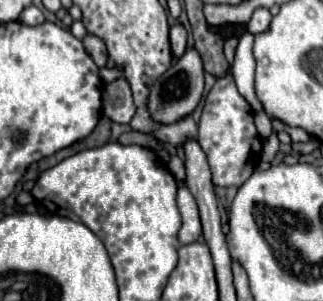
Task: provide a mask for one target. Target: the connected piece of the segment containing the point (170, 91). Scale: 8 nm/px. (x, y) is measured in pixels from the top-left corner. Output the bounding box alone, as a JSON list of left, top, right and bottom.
[147,50,203,124]

